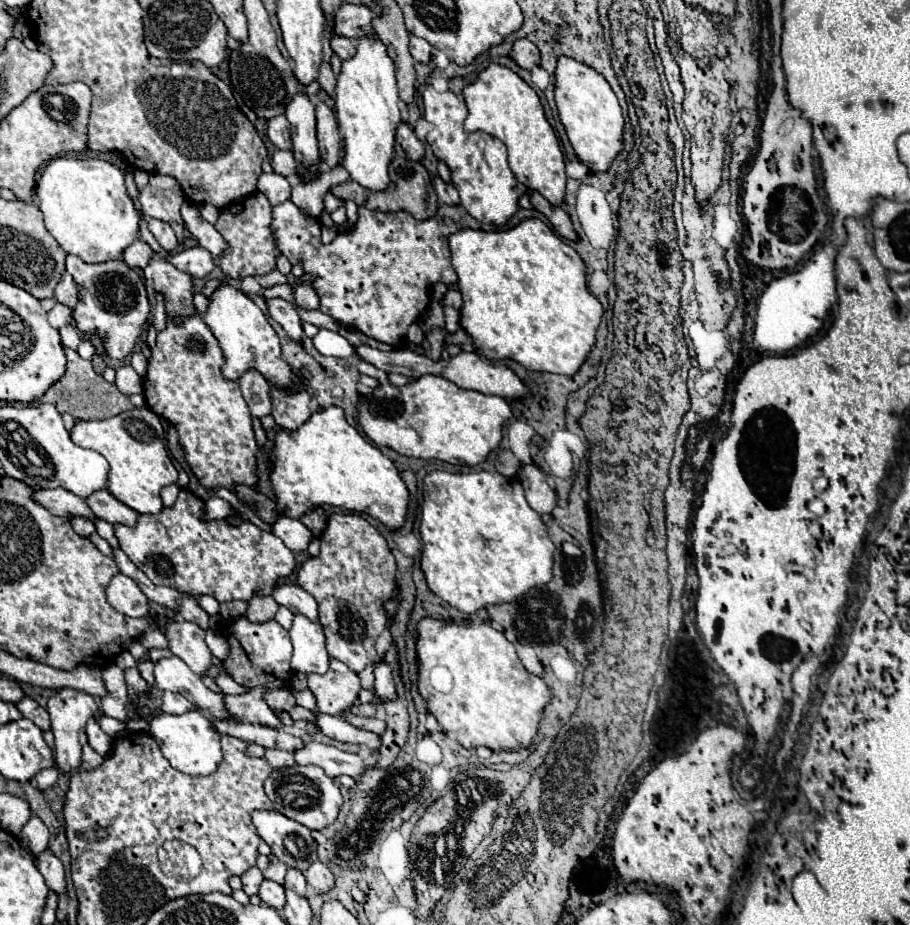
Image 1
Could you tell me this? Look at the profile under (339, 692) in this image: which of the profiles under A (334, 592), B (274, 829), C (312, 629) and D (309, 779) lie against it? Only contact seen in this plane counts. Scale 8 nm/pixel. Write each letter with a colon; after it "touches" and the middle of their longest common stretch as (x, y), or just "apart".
A: touches (345, 664)
B: apart
C: touches (323, 672)
D: apart

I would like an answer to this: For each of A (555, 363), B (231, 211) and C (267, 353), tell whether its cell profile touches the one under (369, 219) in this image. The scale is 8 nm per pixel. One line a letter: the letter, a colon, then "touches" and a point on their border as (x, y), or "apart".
A: touches (450, 256)
B: touches (271, 234)
C: apart

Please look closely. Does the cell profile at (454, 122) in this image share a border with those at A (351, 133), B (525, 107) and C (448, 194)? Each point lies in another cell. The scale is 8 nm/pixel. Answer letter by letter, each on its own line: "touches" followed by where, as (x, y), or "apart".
A: apart
B: touches (493, 137)
C: touches (457, 190)

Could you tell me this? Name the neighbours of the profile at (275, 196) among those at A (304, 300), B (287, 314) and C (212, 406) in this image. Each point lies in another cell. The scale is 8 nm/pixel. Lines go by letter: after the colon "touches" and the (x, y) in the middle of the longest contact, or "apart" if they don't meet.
A: apart
B: apart
C: apart

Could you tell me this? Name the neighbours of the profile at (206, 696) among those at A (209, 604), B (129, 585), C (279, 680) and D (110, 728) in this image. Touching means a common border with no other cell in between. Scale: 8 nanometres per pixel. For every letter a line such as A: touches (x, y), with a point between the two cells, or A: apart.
A: apart
B: apart
C: touches (225, 706)
D: apart

